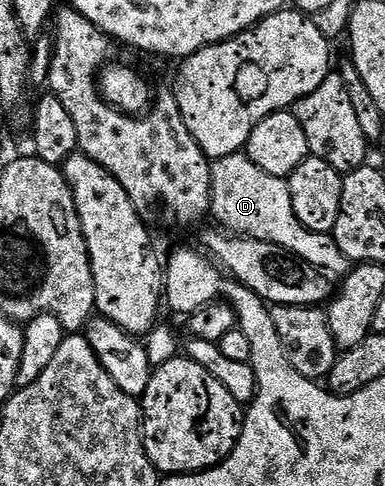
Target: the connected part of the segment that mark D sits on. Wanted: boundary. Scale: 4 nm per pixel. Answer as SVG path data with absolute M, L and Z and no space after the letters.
M244 154L224 156L213 164L211 212L214 217L217 215L217 220L221 223L218 225L230 233L247 236L250 240L271 242L329 274L345 274L350 271L351 262L343 254L343 250L339 250L332 235L312 232L301 225L291 206L288 183L280 176L259 170L259 166L255 166L255 162L251 162Z

